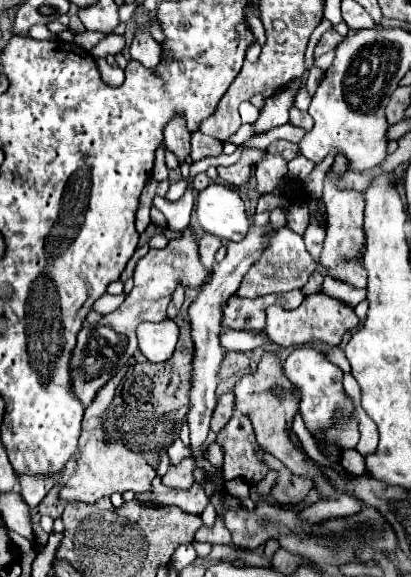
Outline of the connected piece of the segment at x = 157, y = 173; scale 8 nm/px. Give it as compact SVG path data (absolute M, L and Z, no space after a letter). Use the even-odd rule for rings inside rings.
M164 145L160 146L155 153L155 162L152 170L152 177L157 181L163 181L168 178L169 169L165 163L165 151Z

